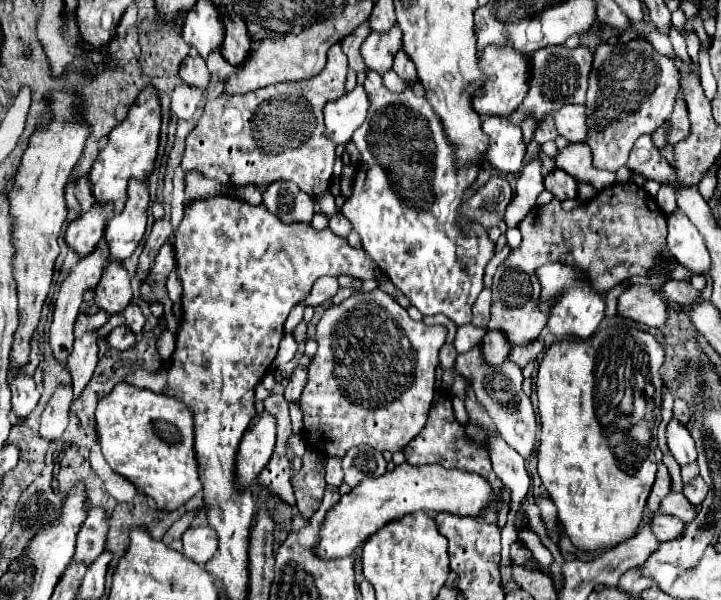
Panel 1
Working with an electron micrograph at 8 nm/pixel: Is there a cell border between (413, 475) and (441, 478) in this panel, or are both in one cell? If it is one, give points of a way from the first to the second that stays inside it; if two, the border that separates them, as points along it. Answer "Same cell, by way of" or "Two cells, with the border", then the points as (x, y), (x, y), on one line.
Same cell, by way of (426, 483)

